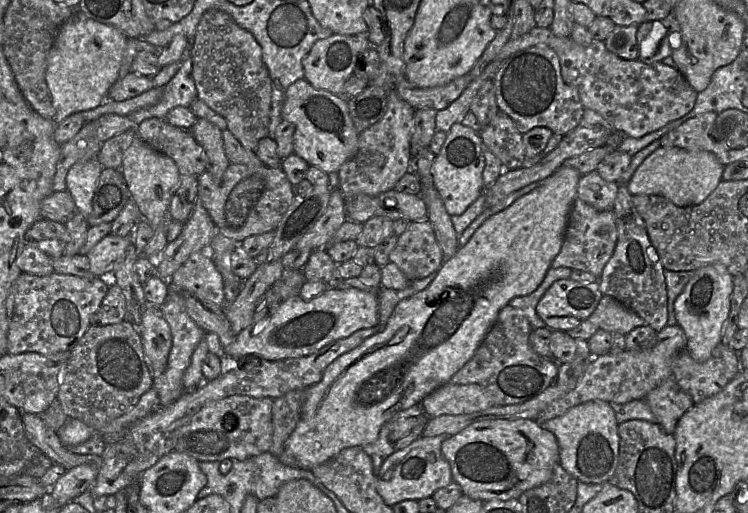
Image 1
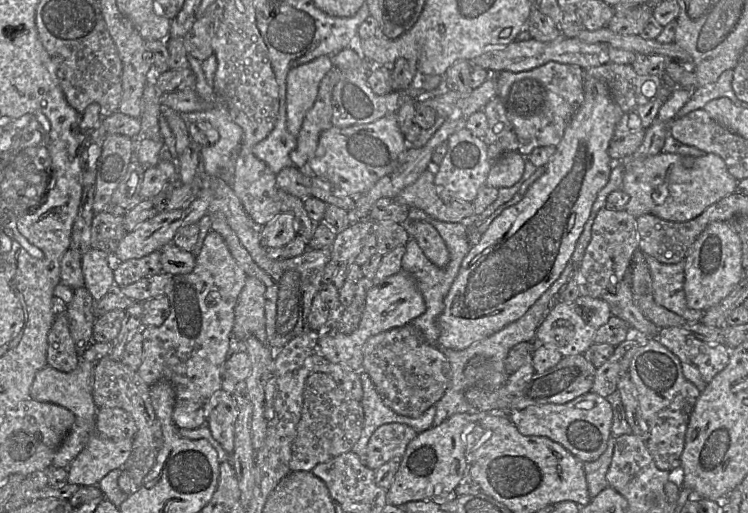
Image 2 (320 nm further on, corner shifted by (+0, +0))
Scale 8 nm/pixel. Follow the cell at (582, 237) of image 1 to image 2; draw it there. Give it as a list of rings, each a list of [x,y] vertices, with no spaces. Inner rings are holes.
[[[623,280],[618,284],[615,293],[606,293],[602,296],[609,306],[612,315],[625,320],[636,329],[643,341],[657,338],[661,328],[650,321],[635,303],[631,286]]]

